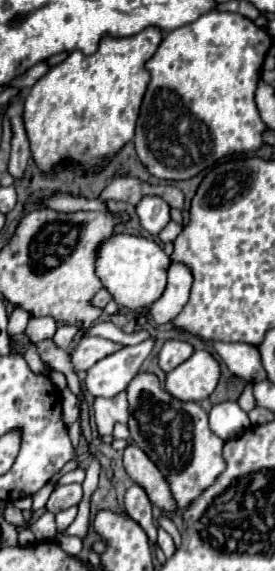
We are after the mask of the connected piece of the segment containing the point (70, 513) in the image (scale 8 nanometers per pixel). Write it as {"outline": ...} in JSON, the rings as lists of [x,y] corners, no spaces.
{"outline":[[[68,508],[68,510],[62,510],[62,512],[56,514],[56,526],[58,526],[58,532],[64,532],[64,530],[66,530],[66,524],[74,522],[76,510],[78,510],[78,508]]]}

